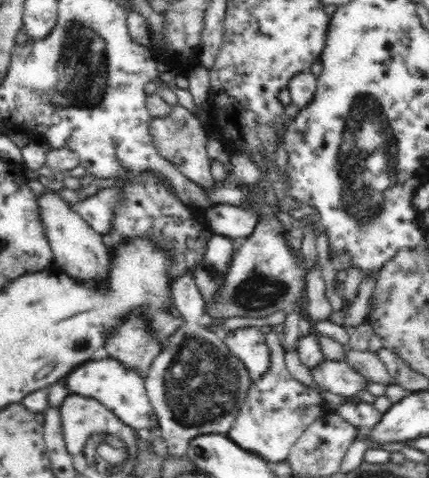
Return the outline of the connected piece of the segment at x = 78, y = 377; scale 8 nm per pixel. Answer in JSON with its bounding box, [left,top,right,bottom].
[62,356,158,434]

